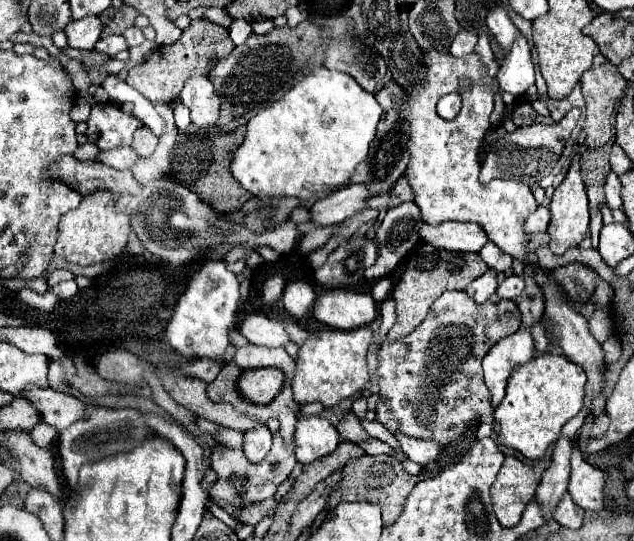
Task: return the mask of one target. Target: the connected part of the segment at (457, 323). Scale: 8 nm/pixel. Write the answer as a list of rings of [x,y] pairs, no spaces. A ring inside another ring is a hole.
[[[445,291],[429,309],[427,317],[423,319],[423,323],[413,331],[409,333],[407,337],[401,337],[401,339],[395,339],[395,341],[389,341],[387,337],[383,339],[379,351],[377,351],[377,359],[379,359],[379,369],[377,369],[377,375],[379,375],[379,405],[375,409],[377,417],[375,421],[379,421],[383,427],[387,427],[393,435],[395,433],[403,433],[403,435],[409,435],[409,437],[417,437],[417,439],[431,439],[431,441],[437,441],[441,445],[447,445],[447,443],[453,443],[457,441],[465,429],[469,429],[473,423],[479,423],[479,421],[491,421],[493,417],[493,405],[491,405],[491,399],[489,399],[489,391],[485,387],[485,381],[483,381],[483,369],[481,369],[481,359],[487,355],[487,351],[499,341],[503,339],[503,335],[511,335],[519,329],[521,325],[521,313],[517,309],[517,305],[509,299],[501,299],[497,293],[491,295],[491,299],[483,305],[477,305],[465,291]]]

